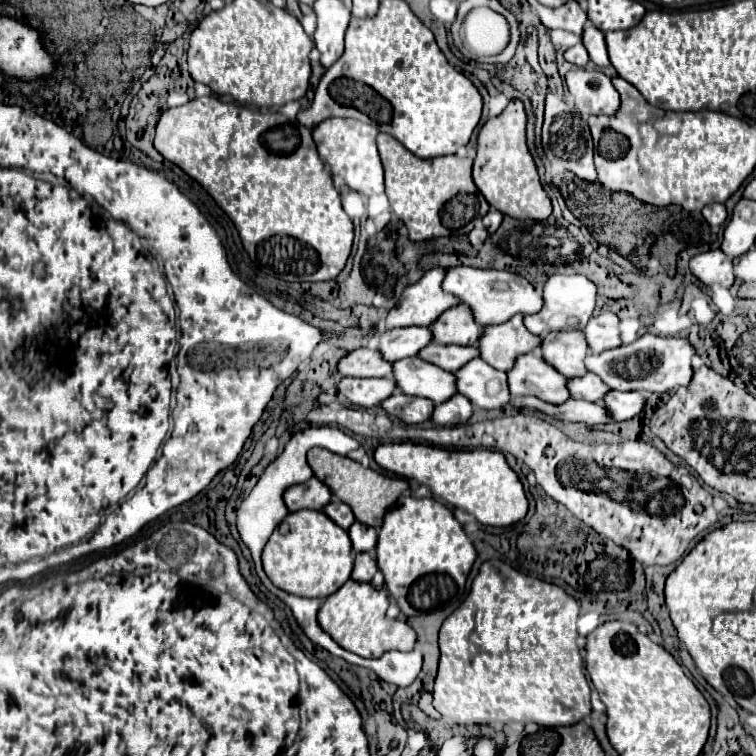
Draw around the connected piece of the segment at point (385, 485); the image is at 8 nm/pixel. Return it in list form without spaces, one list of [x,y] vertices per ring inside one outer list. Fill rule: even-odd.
[[[313,448],[309,450],[307,454],[307,462],[313,470],[313,474],[325,482],[331,492],[345,504],[351,506],[357,522],[363,522],[367,526],[373,526],[375,530],[381,528],[383,524],[383,516],[387,512],[389,506],[393,506],[397,502],[397,498],[409,490],[409,482],[405,478],[397,478],[397,476],[385,476],[381,472],[375,472],[371,468],[365,468],[361,466],[359,462],[353,462],[349,460],[347,456],[339,456],[339,454],[333,454],[329,450],[323,450],[323,448]]]

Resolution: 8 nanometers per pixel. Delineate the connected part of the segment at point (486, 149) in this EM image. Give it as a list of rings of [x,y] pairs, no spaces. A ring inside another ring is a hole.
[[[511,100],[509,106],[481,128],[477,140],[477,158],[473,164],[473,180],[481,194],[499,212],[517,220],[547,220],[551,214],[551,200],[543,190],[537,166],[525,142],[527,116],[521,100]]]

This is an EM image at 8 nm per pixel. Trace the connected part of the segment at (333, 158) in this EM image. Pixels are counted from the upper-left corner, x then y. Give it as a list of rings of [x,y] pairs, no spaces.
[[[329,118],[317,124],[311,130],[311,134],[319,150],[319,156],[331,168],[331,174],[341,176],[353,190],[357,190],[363,196],[373,196],[383,192],[383,166],[375,146],[379,130],[375,126],[351,118]]]

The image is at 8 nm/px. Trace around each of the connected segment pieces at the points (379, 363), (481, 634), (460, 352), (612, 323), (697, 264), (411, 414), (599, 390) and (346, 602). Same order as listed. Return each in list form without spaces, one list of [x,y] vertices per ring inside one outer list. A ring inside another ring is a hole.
[[[359,348],[339,360],[337,372],[355,378],[391,378],[391,362],[385,362],[377,350]]]
[[[493,558],[483,562],[473,580],[471,596],[443,622],[439,632],[441,660],[435,678],[435,710],[453,724],[537,722],[541,726],[569,726],[591,714],[591,688],[583,674],[577,646],[579,604],[563,588],[534,578]]]
[[[431,342],[431,346],[421,348],[417,356],[443,370],[455,372],[465,362],[469,362],[471,358],[477,358],[479,354],[477,354],[477,346],[441,346],[441,344]]]
[[[605,312],[605,314],[599,314],[599,316],[591,318],[587,322],[587,328],[585,328],[587,346],[595,354],[621,346],[617,326],[619,326],[619,318],[613,312]]]
[[[709,250],[703,254],[697,254],[689,262],[691,272],[705,284],[721,284],[729,288],[733,284],[733,262],[723,250]]]
[[[401,392],[391,394],[387,400],[381,402],[381,408],[403,420],[405,424],[419,424],[429,420],[429,414],[433,410],[433,402],[429,402],[427,398],[413,398],[413,396],[405,396]]]
[[[587,372],[581,378],[567,378],[567,390],[573,400],[597,402],[609,388],[593,372]]]
[[[349,580],[337,594],[331,594],[325,604],[319,610],[319,622],[321,628],[337,642],[341,648],[363,656],[363,658],[379,658],[381,654],[389,650],[399,650],[399,652],[411,652],[417,642],[415,630],[403,622],[403,620],[393,620],[387,618],[387,592],[383,586],[373,586],[371,582],[357,582]]]

